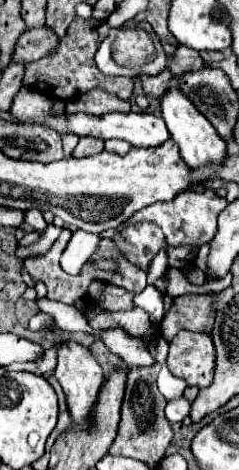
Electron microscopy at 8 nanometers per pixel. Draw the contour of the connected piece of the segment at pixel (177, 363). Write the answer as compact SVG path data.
M179 331L169 347L167 365L175 377L185 379L189 385L207 387L215 373L215 347L211 335Z

